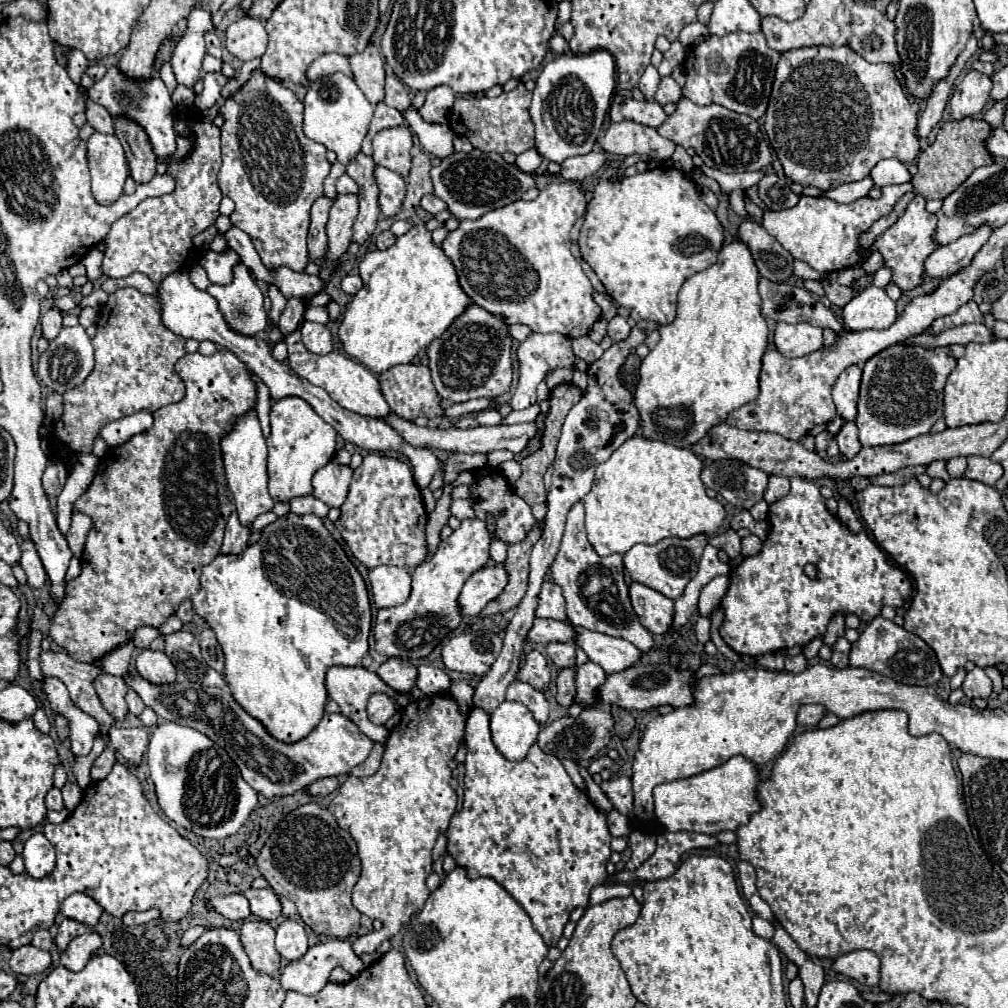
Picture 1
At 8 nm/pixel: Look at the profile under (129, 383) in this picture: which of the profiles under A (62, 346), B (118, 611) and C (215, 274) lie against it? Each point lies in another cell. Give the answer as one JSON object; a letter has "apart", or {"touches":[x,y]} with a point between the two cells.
{"A":{"touches":[90,371]},"B":{"touches":[182,382]},"C":"apart"}

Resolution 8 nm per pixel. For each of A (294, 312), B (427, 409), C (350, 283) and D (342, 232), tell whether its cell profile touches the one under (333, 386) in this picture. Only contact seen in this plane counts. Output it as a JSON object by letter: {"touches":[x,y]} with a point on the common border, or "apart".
{"A":{"touches":[292,331]},"B":{"touches":[382,393]},"C":"apart","D":"apart"}

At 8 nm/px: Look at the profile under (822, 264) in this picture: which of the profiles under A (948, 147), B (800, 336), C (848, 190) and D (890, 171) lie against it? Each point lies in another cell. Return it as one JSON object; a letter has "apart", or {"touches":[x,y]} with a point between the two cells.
{"A":{"touches":[879,218]},"B":"apart","C":{"touches":[841,202]},"D":{"touches":[895,184]}}

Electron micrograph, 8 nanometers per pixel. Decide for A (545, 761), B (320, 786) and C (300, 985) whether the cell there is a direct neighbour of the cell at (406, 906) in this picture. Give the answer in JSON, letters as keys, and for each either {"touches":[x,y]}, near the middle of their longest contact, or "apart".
{"A":{"touches":[453,814]},"B":{"touches":[337,788]},"C":{"touches":[352,949]}}

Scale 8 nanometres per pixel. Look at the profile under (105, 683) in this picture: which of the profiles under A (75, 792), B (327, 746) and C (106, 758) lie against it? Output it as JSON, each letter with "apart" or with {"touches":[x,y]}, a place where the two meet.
{"A":"apart","B":{"touches":[125,681]},"C":"apart"}

